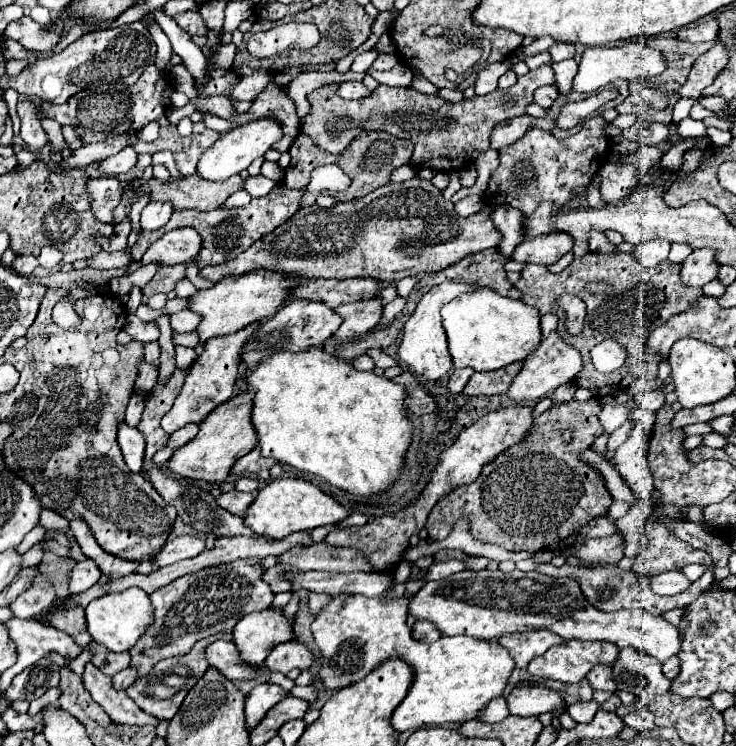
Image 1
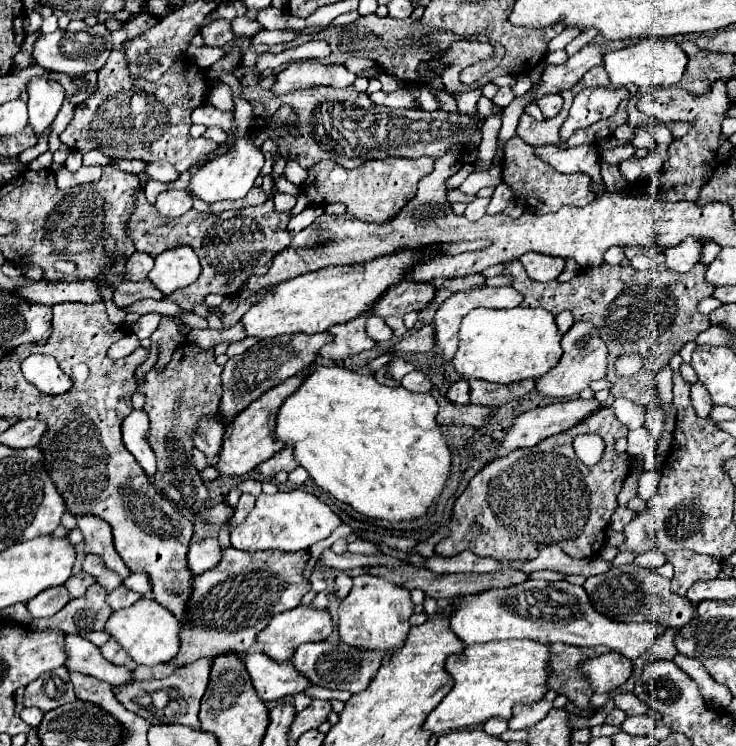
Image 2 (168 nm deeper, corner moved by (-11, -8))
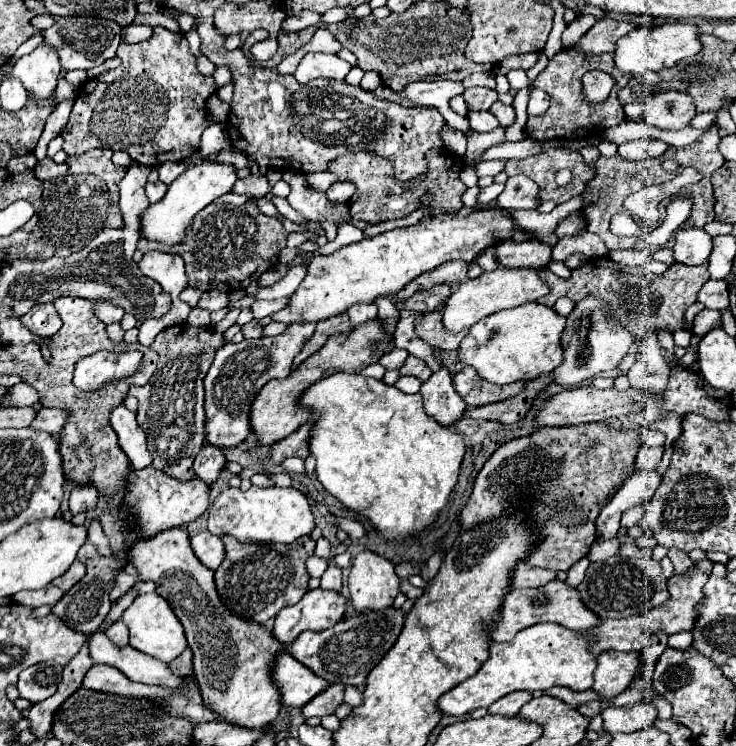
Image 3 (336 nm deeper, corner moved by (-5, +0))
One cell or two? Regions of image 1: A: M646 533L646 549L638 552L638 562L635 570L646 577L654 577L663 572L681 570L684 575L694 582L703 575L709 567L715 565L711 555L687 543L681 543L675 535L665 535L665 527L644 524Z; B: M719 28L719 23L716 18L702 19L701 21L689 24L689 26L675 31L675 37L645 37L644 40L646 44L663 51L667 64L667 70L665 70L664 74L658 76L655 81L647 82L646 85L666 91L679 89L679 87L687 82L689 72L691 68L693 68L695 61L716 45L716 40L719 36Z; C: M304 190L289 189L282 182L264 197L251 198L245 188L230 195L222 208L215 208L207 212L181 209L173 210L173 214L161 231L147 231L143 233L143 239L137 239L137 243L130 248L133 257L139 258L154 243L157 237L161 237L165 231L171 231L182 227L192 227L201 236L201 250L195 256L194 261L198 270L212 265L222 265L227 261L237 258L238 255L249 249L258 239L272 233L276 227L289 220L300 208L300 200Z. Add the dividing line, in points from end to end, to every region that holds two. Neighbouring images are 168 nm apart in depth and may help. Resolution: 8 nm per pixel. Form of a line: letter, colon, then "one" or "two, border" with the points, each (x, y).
A: two, border (708, 567), (702, 563), (690, 562), (680, 569)
B: two, border (675, 37), (693, 42), (709, 40), (715, 42)
C: two, border (251, 198), (243, 207), (221, 208)

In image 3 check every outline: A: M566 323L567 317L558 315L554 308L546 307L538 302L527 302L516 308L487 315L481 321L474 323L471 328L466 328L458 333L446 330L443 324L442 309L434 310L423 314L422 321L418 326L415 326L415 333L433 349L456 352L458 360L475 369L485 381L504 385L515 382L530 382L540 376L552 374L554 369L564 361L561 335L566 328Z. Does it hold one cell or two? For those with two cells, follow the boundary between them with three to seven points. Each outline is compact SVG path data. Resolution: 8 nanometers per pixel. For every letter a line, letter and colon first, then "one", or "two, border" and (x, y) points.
A: two, border (469, 328), (462, 340), (456, 351)

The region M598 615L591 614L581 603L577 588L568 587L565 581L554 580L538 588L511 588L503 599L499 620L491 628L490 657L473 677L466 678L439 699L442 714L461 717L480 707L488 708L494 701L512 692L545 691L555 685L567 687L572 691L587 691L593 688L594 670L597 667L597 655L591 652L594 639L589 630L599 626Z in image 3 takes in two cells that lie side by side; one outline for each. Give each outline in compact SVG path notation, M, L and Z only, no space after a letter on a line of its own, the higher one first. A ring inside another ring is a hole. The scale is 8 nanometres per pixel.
M554 580L538 588L512 587L503 599L499 620L491 628L491 642L510 642L522 629L542 622L558 623L572 631L589 632L599 626L601 620L583 606L577 588L568 587L565 581Z
M551 622L536 623L536 625L526 627L519 631L510 642L491 642L490 657L487 661L481 665L473 677L466 678L452 690L444 693L439 699L439 709L447 716L461 717L480 707L488 708L504 695L521 690L534 693L537 690L545 691L555 685L560 685L576 692L587 691L593 688L594 670L597 667L597 655L591 652L593 642L590 632L572 631L558 623Z

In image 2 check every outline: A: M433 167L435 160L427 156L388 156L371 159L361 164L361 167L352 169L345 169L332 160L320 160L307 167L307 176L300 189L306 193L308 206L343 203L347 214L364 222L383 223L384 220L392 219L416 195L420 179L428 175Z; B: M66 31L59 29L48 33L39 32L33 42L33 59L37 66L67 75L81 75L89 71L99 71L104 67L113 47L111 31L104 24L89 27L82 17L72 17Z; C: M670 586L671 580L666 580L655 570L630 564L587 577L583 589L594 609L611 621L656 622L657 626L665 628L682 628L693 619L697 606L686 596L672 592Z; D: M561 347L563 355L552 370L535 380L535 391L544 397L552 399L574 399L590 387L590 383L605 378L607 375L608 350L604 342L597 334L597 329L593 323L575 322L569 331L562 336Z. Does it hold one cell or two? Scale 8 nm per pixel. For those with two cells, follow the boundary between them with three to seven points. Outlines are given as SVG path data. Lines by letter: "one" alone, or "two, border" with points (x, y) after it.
A: one
B: one
C: one
D: one

